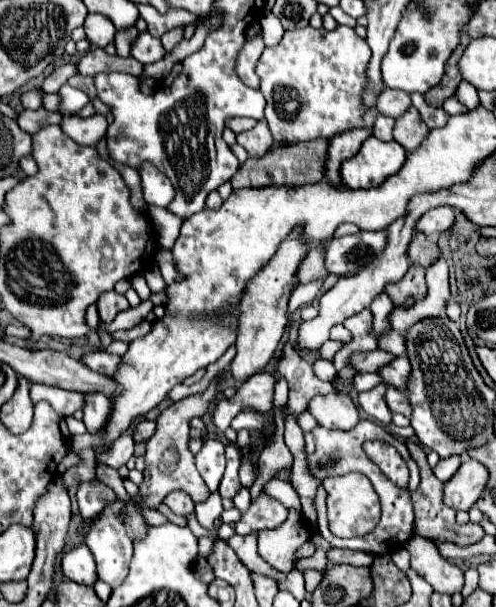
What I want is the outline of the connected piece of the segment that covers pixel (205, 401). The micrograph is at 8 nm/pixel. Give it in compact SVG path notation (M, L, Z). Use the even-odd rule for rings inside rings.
M226 369L220 371L212 381L210 385L206 387L206 391L202 393L196 393L196 395L190 395L190 397L184 397L182 401L176 401L172 403L170 407L166 407L156 423L158 423L158 429L156 429L156 435L146 443L146 469L144 469L144 483L140 485L140 493L136 497L136 501L140 501L142 505L150 507L150 509L156 509L158 503L162 503L162 499L174 491L174 489L180 489L184 493L188 493L192 497L194 503L200 503L200 501L206 501L210 497L210 491L204 483L204 479L200 477L200 473L196 471L196 465L194 465L194 455L192 451L188 449L188 433L190 433L190 419L194 417L202 417L214 403L216 403L216 397L220 393L220 385L224 381L224 375L226 375Z

